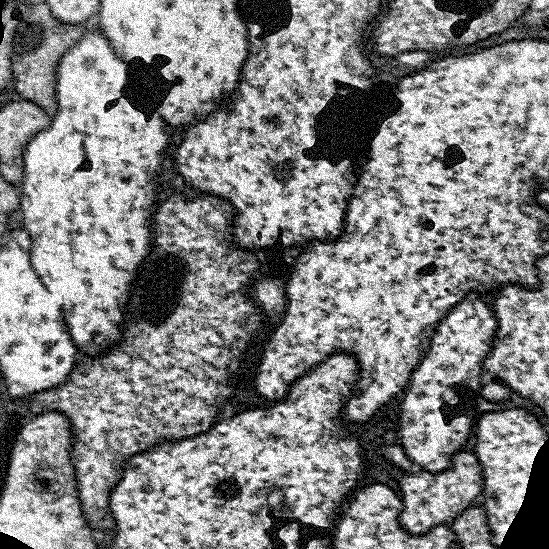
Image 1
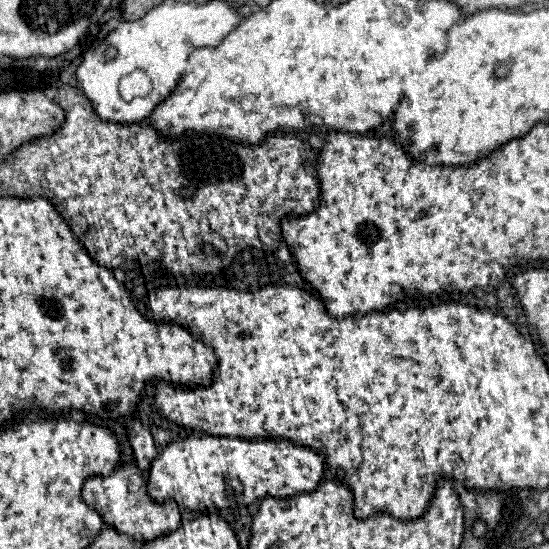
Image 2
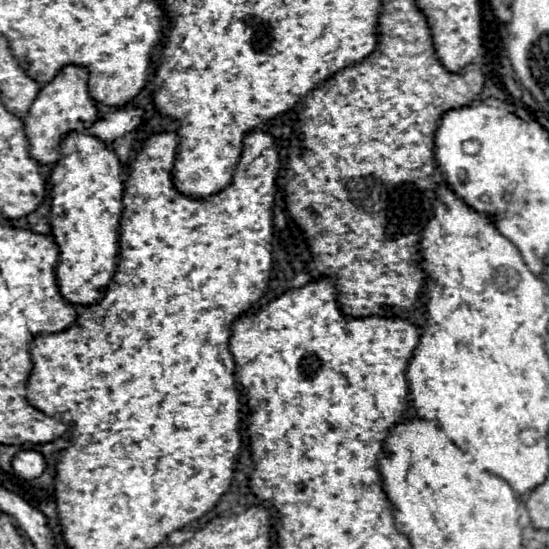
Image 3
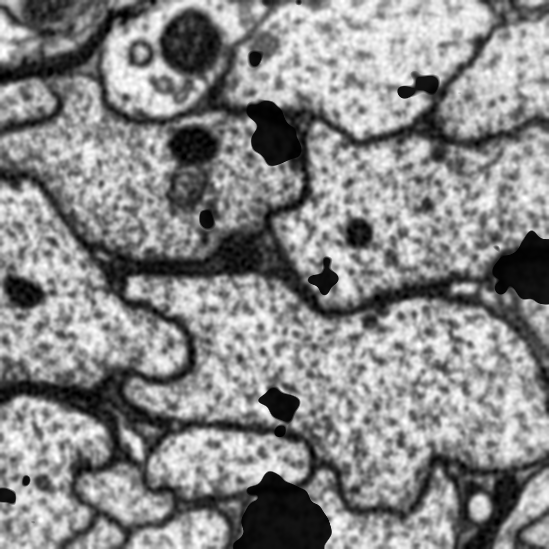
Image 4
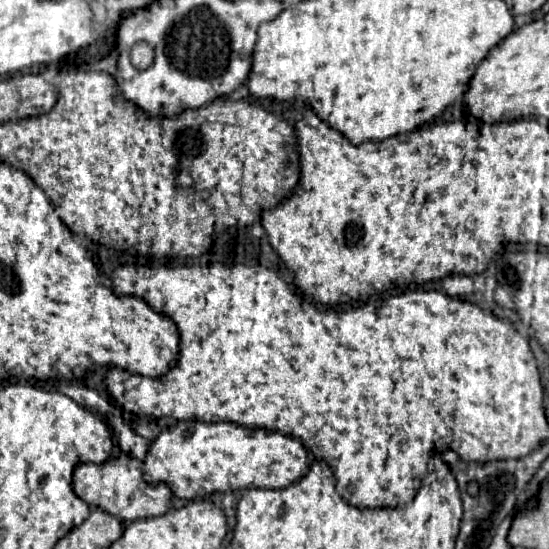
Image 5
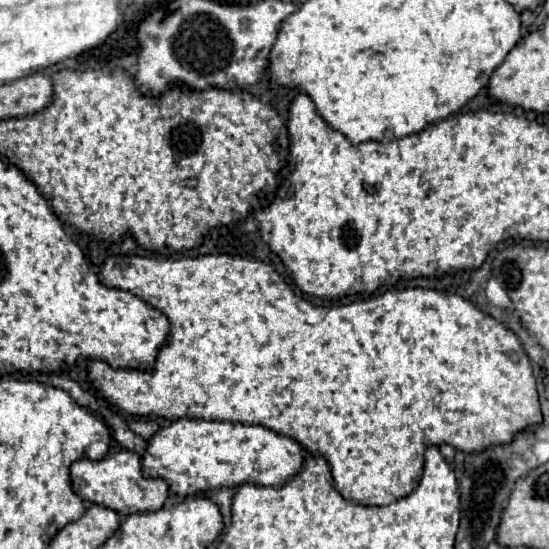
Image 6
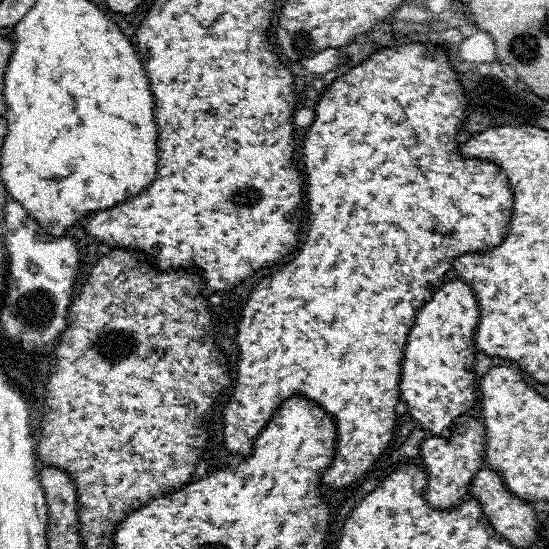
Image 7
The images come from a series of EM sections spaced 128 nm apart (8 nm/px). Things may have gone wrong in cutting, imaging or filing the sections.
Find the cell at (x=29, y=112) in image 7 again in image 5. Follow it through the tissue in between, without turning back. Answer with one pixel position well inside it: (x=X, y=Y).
(x=374, y=61)

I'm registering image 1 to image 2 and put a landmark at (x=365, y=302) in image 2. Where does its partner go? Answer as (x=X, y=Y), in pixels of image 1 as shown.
(x=334, y=201)

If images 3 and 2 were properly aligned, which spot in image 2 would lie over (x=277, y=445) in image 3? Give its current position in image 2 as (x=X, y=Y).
(x=444, y=261)

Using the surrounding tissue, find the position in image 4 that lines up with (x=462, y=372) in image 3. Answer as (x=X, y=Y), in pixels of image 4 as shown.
(x=360, y=81)

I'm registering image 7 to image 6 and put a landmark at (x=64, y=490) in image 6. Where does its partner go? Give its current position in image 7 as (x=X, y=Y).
(x=457, y=514)

